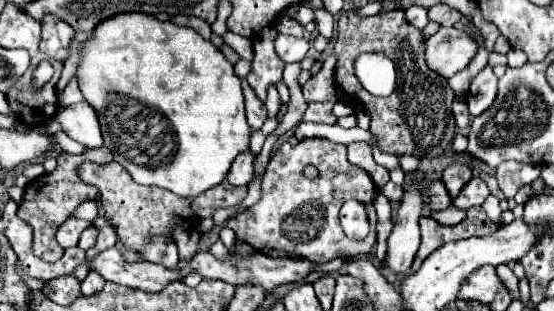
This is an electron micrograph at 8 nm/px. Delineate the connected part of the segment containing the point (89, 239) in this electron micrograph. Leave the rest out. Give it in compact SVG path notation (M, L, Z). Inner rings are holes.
M88 227L88 229L84 229L84 233L80 235L80 243L78 243L78 247L80 249L84 249L84 251L88 251L88 249L92 249L94 245L96 245L96 227Z

